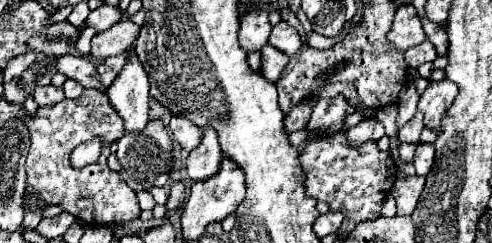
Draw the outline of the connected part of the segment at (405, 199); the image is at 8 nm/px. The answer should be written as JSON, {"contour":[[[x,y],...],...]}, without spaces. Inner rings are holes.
{"contour":[[[406,176],[394,182],[390,194],[396,198],[398,216],[410,216],[414,212],[422,188],[424,188],[424,176]]]}

